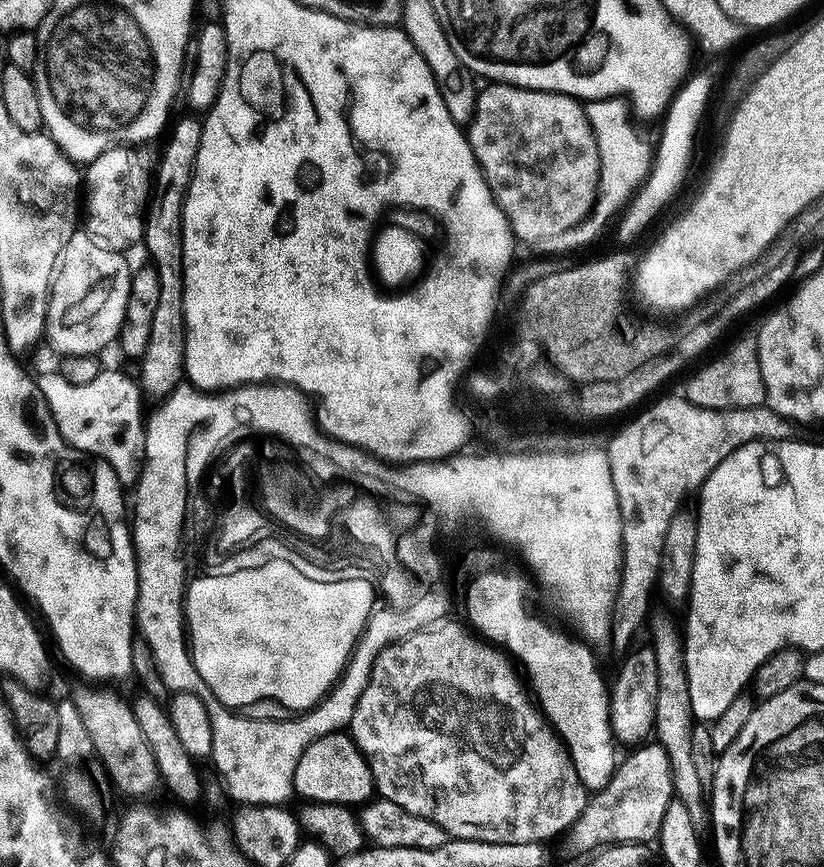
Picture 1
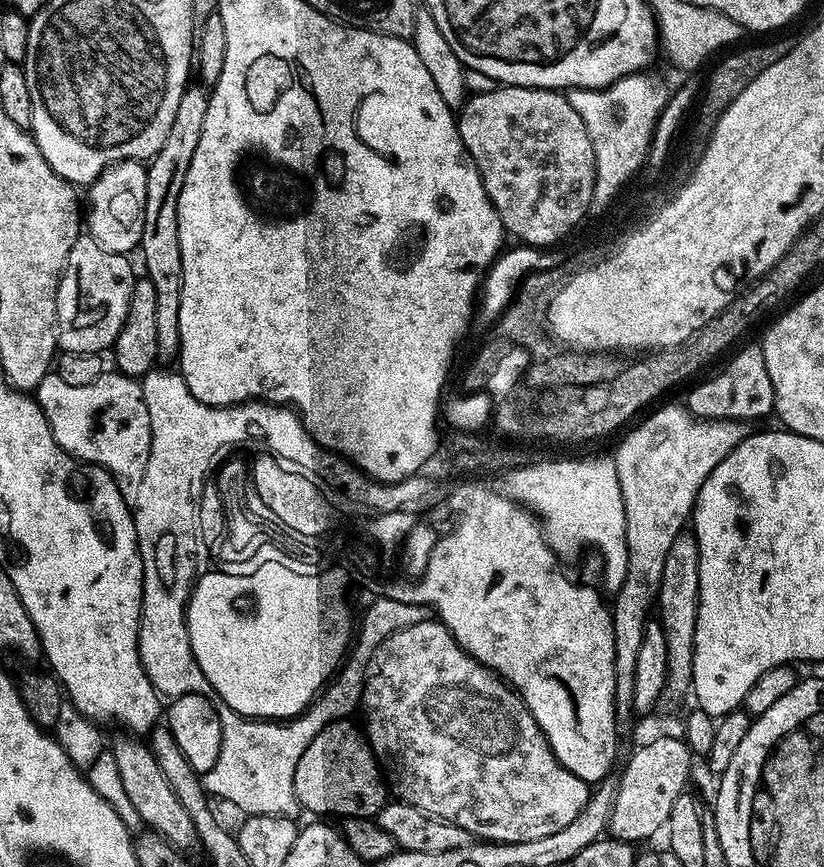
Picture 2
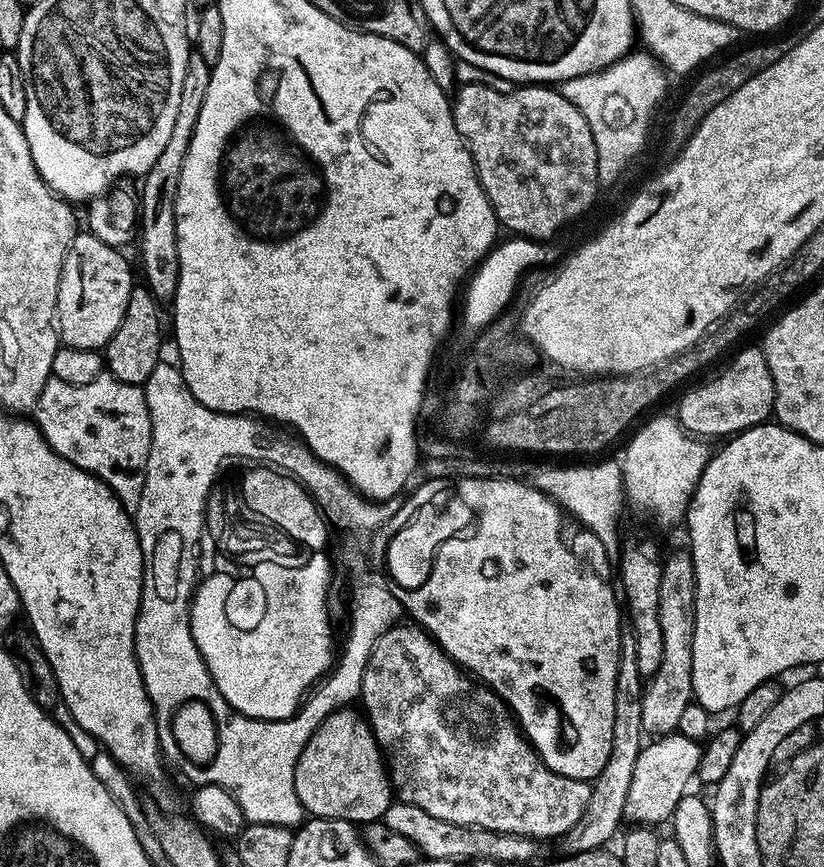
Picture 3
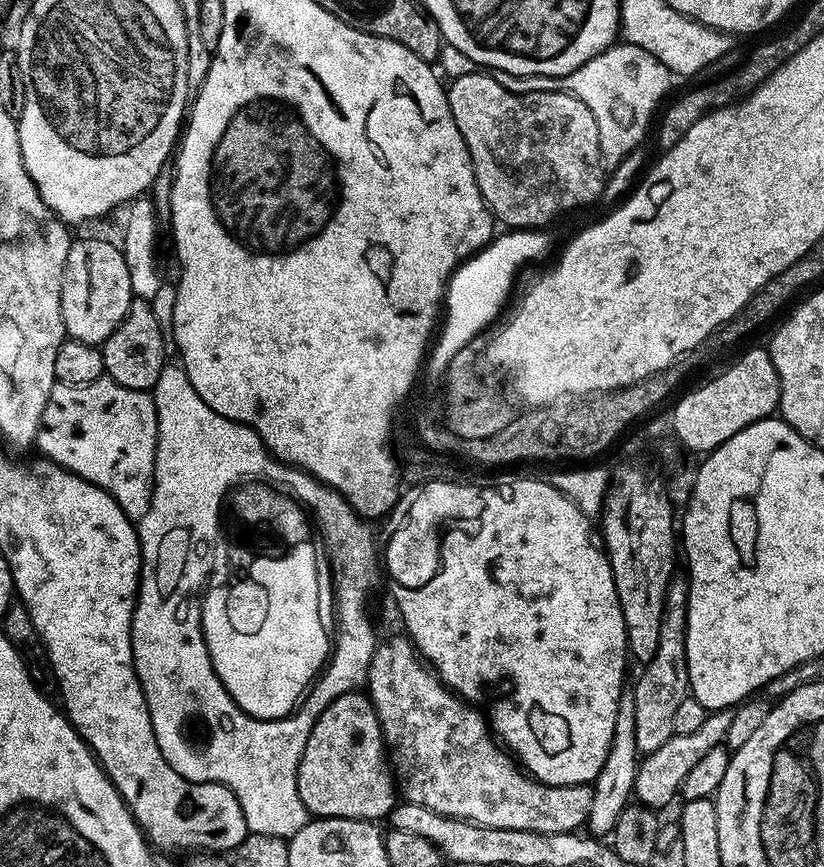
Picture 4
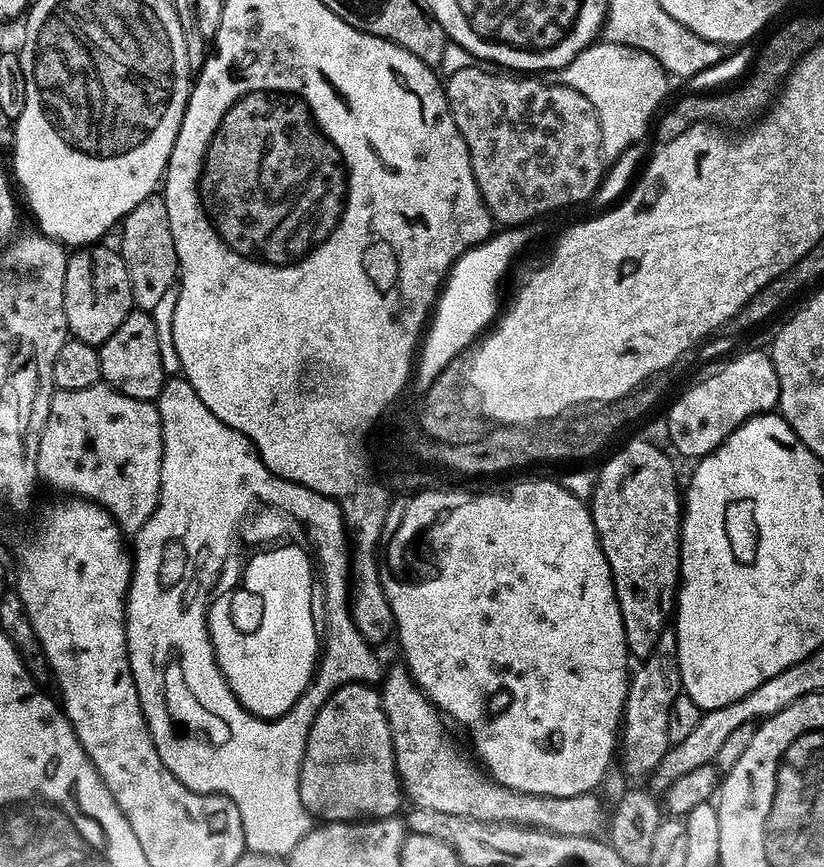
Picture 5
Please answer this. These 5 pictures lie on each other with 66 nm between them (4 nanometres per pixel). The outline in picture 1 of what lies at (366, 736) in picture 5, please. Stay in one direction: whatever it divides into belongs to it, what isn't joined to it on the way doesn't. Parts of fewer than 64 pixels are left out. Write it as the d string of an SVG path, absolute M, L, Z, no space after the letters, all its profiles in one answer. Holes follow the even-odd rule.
M344 730L326 734L306 746L302 758L298 758L292 787L297 797L305 796L305 801L317 804L363 806L374 796L370 766L356 741Z

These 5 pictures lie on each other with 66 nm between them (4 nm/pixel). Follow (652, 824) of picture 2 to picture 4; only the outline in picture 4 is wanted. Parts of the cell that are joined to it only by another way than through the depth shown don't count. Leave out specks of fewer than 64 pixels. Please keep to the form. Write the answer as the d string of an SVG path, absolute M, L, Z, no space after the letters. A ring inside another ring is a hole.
M728 710L713 711L706 716L701 728L696 733L686 734L685 736L675 734L664 745L659 746L658 750L645 755L639 761L634 793L635 799L639 803L657 810L663 810L672 799L677 799L684 779L690 774L690 770L701 761L702 756L708 750L725 743L725 736L730 728L732 715L733 713Z

